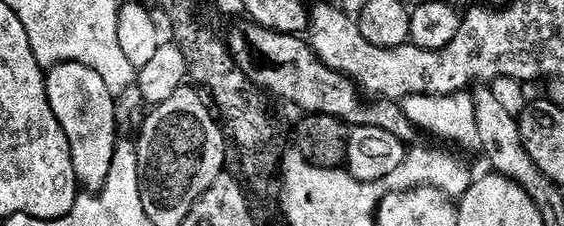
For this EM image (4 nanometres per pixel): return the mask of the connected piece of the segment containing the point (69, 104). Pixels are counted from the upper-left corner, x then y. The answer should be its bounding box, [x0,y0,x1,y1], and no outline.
[46,61,120,191]

